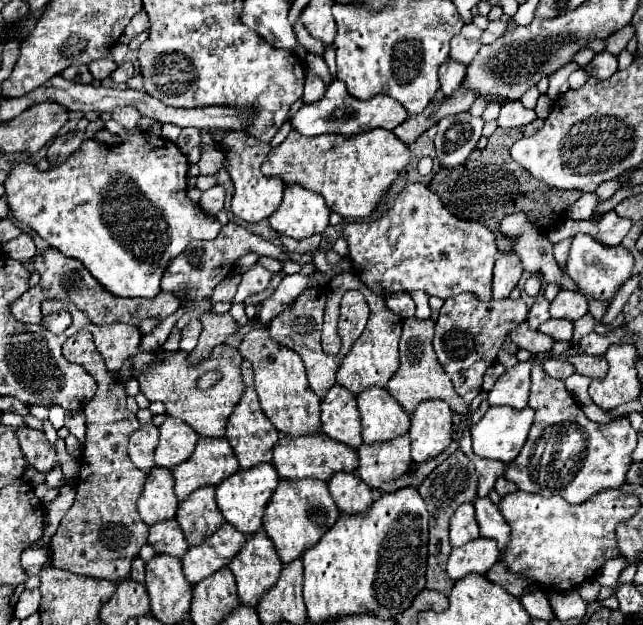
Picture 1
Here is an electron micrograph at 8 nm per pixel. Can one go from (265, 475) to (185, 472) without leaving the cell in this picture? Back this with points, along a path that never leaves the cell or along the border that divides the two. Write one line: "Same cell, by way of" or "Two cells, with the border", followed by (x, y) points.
Two cells, with the border (216, 486), (222, 483), (224, 479), (227, 479), (228, 477), (234, 475), (234, 473), (237, 473), (241, 468)

